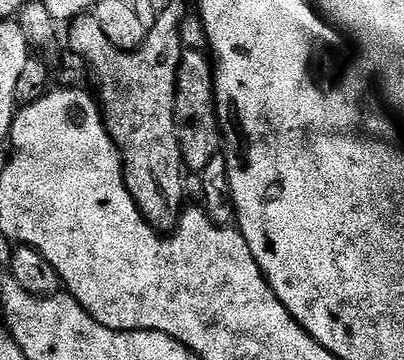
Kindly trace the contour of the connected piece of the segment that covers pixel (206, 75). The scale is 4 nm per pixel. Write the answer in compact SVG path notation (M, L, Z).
M182 50L177 81L171 91L175 137L181 150L181 162L194 173L204 171L211 160L218 158L223 143L217 121L217 106L213 103L213 64L210 56L202 51Z

